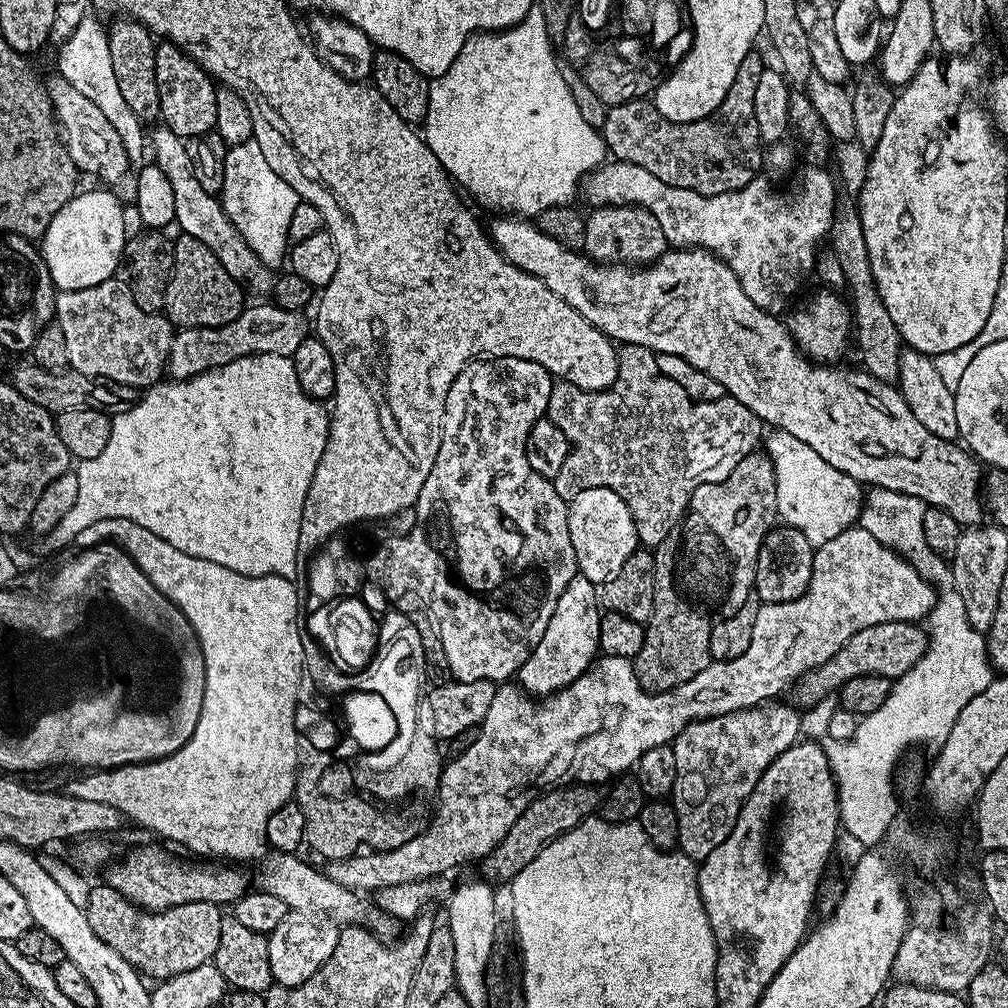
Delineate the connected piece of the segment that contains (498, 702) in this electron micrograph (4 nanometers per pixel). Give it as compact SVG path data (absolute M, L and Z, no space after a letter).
M853 526L845 530L842 534L838 534L838 538L830 538L830 542L819 545L814 551L814 566L810 574L810 586L796 600L790 602L782 602L781 604L760 604L756 608L756 621L754 622L754 634L750 638L750 646L746 650L746 654L742 654L733 660L717 660L706 666L706 670L702 670L702 674L694 674L694 678L690 678L690 682L686 682L682 686L672 688L668 692L647 692L638 682L636 670L632 660L626 658L618 658L617 656L601 655L592 661L592 665L583 672L578 679L570 686L561 688L559 692L552 693L551 696L545 696L539 702L533 697L527 695L523 688L512 682L504 682L497 687L494 694L494 702L490 702L490 710L486 710L486 718L478 725L478 731L471 737L472 745L457 758L453 764L450 762L443 765L443 772L440 776L438 787L438 795L436 800L436 813L432 816L432 821L426 827L416 833L402 846L388 851L373 851L371 854L357 854L346 860L333 860L327 865L326 875L334 882L341 884L352 892L361 894L374 894L378 890L382 890L386 886L402 886L402 882L418 882L419 880L430 880L433 878L443 877L448 874L451 868L459 866L463 860L483 861L484 857L489 856L497 846L502 842L502 838L506 838L506 834L510 834L510 826L514 826L514 822L518 822L518 818L525 812L528 805L541 795L545 790L551 790L557 786L571 786L578 784L591 784L593 786L603 785L603 780L611 781L613 778L619 777L627 770L635 769L636 764L642 758L642 754L646 750L654 750L654 746L662 746L663 744L671 744L676 739L678 733L683 730L687 724L692 724L695 720L705 720L706 718L714 718L722 714L730 714L731 712L743 712L749 708L755 708L765 702L771 701L779 692L784 692L793 687L800 677L804 676L812 669L822 666L830 658L834 658L834 654L838 650L842 650L846 646L846 642L850 642L850 638L855 632L866 630L868 626L878 626L884 622L920 622L927 617L936 605L937 591L923 580L918 574L918 570L914 570L914 566L910 566L903 560L894 550L890 550L886 546L882 546L882 542L878 542L878 538L874 538L874 534L870 534L870 530L859 526Z

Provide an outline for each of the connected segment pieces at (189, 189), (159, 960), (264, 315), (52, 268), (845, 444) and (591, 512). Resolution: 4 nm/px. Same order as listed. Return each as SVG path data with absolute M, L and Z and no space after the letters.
M157 126L150 132L150 152L154 155L154 162L162 170L162 174L166 174L166 178L170 178L170 190L174 190L174 214L176 215L175 227L180 227L179 231L183 235L190 238L198 238L198 242L202 242L202 246L206 246L206 250L210 250L210 254L214 254L214 258L218 258L218 262L222 262L222 266L226 270L226 274L230 274L230 278L240 281L241 285L253 288L256 292L271 293L273 273L269 267L263 264L258 257L250 250L248 243L238 234L238 230L230 222L230 218L224 212L224 205L213 193L202 190L202 185L198 183L198 178L194 178L194 166L190 166L190 154L188 153L188 145L181 137L176 136L171 130L163 126Z
M107 882L90 888L90 898L84 909L94 934L106 942L141 977L153 976L153 981L169 980L171 976L186 974L194 966L209 963L218 950L218 934L222 908L210 902L186 902L182 906L168 908L164 912L149 912L130 902Z
M271 302L245 307L239 318L217 328L180 328L173 335L166 372L173 381L189 380L208 368L217 368L240 356L278 354L291 358L306 335L305 317L299 312L282 310Z
M83 192L73 196L70 202L66 202L66 206L62 206L62 210L58 210L58 214L54 214L42 237L44 264L48 267L52 285L62 292L98 286L98 282L113 279L122 264L126 231L124 232L124 212L120 209L119 202L108 192Z
M496 219L500 220L494 221L492 228L490 227L490 239L493 245L500 249L500 253L514 266L518 266L522 271L530 273L534 278L546 282L548 289L554 294L558 294L558 298L562 298L566 302L566 306L578 310L578 314L582 314L582 318L586 318L586 322L593 324L609 340L619 342L621 345L642 346L655 353L660 352L682 357L698 370L704 371L710 378L714 378L715 382L723 386L725 393L731 399L742 402L742 406L746 406L765 425L773 424L771 426L773 429L786 434L794 434L794 438L798 438L798 442L806 442L806 446L810 446L810 450L814 450L820 457L826 458L826 462L830 462L830 466L834 466L834 470L842 470L842 474L850 474L850 478L854 478L862 486L898 490L902 494L917 496L929 508L946 510L950 514L950 518L954 518L961 526L976 526L983 521L980 519L985 519L986 508L982 503L982 472L980 476L981 465L971 452L965 450L959 443L943 440L934 434L930 434L929 430L926 430L925 426L922 426L918 419L914 418L910 406L904 401L903 394L900 393L899 387L895 383L879 381L878 378L872 377L871 374L863 370L855 372L852 368L825 366L809 360L792 341L792 335L788 333L787 323L779 315L754 306L754 302L750 302L750 298L746 298L746 290L742 290L742 282L738 282L734 270L730 270L730 266L726 266L726 262L721 260L719 256L706 251L705 248L676 248L675 250L663 252L651 264L643 266L628 267L614 263L597 264L596 261L589 260L583 251L562 246L562 242L554 242L554 238L542 234L531 219Z
M587 488L575 493L568 500L568 529L570 542L574 542L579 575L597 586L615 578L640 544L630 506L626 506L626 502L609 488Z

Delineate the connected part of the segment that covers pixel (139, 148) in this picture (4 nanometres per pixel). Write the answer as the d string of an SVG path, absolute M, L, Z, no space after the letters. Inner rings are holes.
M87 14L76 26L72 36L62 45L59 45L57 73L70 82L70 86L85 95L93 102L94 106L109 119L111 126L122 138L122 146L126 146L126 154L129 161L143 161L146 156L146 128L136 117L134 110L126 106L122 99L118 82L115 81L114 68L111 65L109 40L105 25L100 24L97 15ZM145 128L145 132L144 132Z

